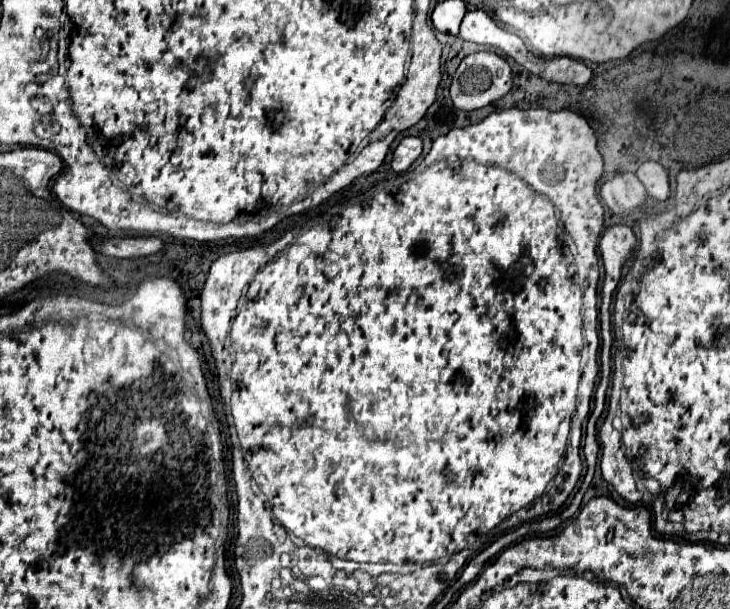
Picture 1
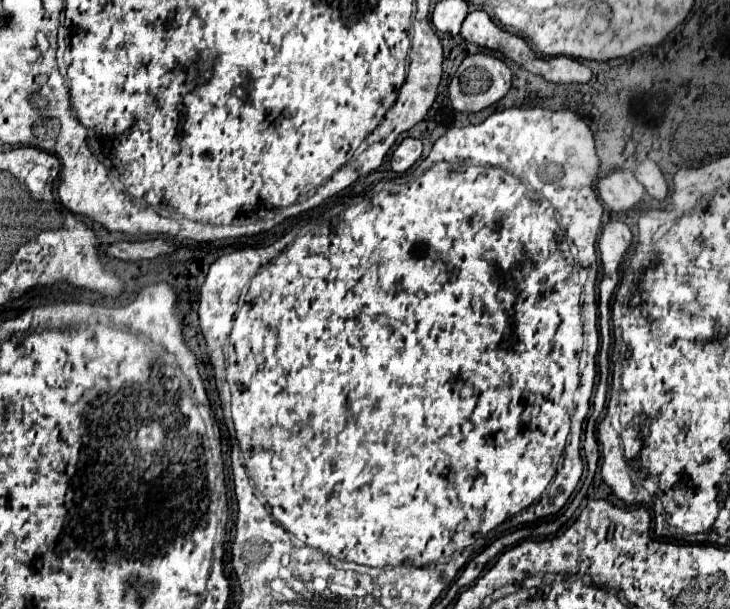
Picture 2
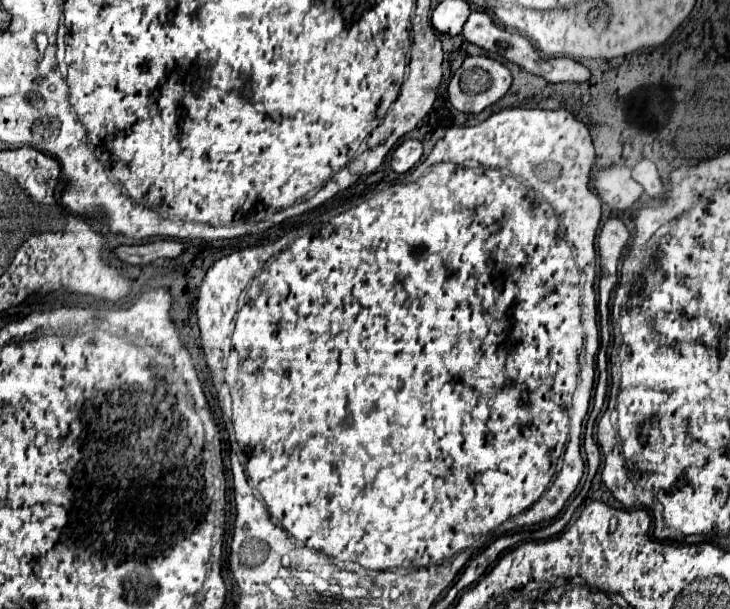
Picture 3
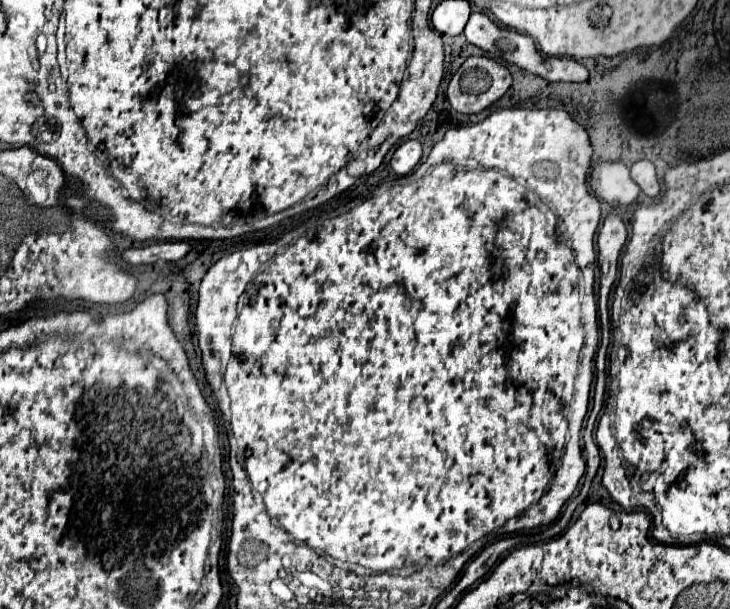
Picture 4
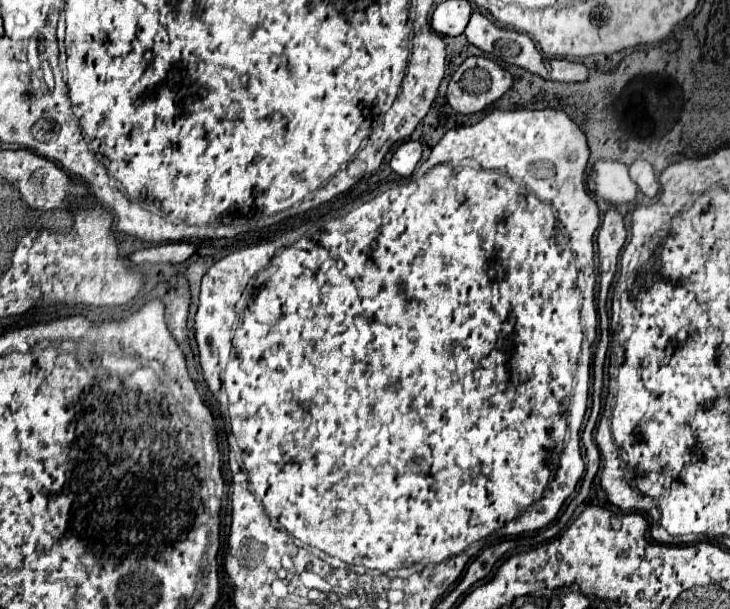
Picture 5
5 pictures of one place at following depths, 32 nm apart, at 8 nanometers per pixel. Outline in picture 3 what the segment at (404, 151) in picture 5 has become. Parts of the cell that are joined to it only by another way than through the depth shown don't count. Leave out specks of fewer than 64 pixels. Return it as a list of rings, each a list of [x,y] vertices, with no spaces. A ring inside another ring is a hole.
[[[404,140],[392,154],[392,170],[398,174],[408,172],[422,156],[422,144],[418,140]]]

